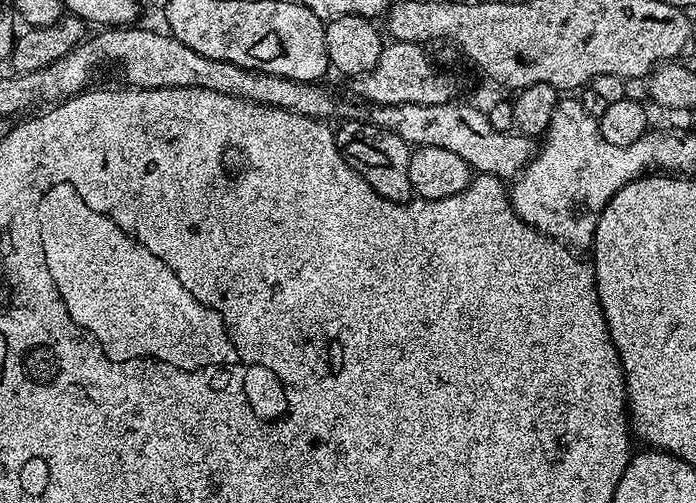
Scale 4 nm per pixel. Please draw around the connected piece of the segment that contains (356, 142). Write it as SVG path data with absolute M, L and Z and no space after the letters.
M346 120L335 129L336 145L342 154L342 158L346 158L349 166L358 174L362 174L362 178L366 178L366 182L370 182L370 186L378 194L382 194L382 198L386 198L390 202L398 202L406 204L413 199L414 193L410 186L410 146L402 138L398 138L398 134L394 134L390 130L378 127L368 120Z

